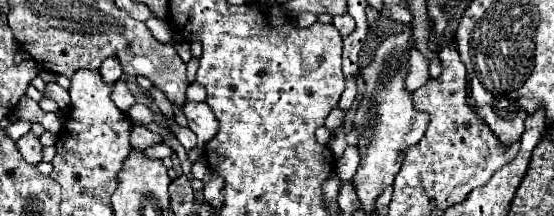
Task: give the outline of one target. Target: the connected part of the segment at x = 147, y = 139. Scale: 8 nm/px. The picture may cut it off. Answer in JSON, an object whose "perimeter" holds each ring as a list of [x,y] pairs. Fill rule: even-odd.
{"perimeter":[[[141,126],[133,127],[130,134],[130,143],[134,149],[144,150],[151,144],[164,141],[160,135],[150,135],[150,131]]]}

